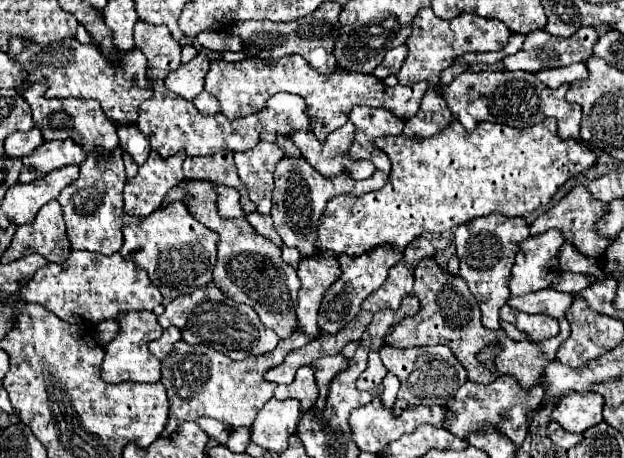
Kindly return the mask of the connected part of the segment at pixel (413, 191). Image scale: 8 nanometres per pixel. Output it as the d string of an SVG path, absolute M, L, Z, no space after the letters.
M455 119L449 127L445 127L445 131L439 131L437 135L433 135L433 139L405 139L405 135L399 135L399 137L379 137L373 145L381 151L387 153L387 157L391 159L391 173L389 173L389 179L385 183L385 187L377 189L377 191L371 191L367 195L337 195L333 199L329 199L327 207L325 207L325 213L321 215L321 223L319 223L319 239L317 239L317 247L319 251L333 251L335 255L349 255L349 257L357 257L357 255L363 255L365 251L377 247L377 245L391 245L395 251L403 253L403 249L415 239L415 237L421 237L425 233L443 233L443 231L449 231L469 219L475 219L475 217L483 217L483 215L489 215L493 211L501 211L509 217L525 217L527 213L547 205L551 201L551 197L557 193L557 189L569 179L573 177L575 173L581 173L585 169L591 169L597 161L597 153L593 153L591 149L583 147L579 141L575 139L559 139L557 135L557 123L553 119L545 119L533 127L527 127L527 129L517 129L517 127L509 127L509 125L499 125L499 123L477 123L477 127L473 131L465 131L465 127L461 127L461 123Z

